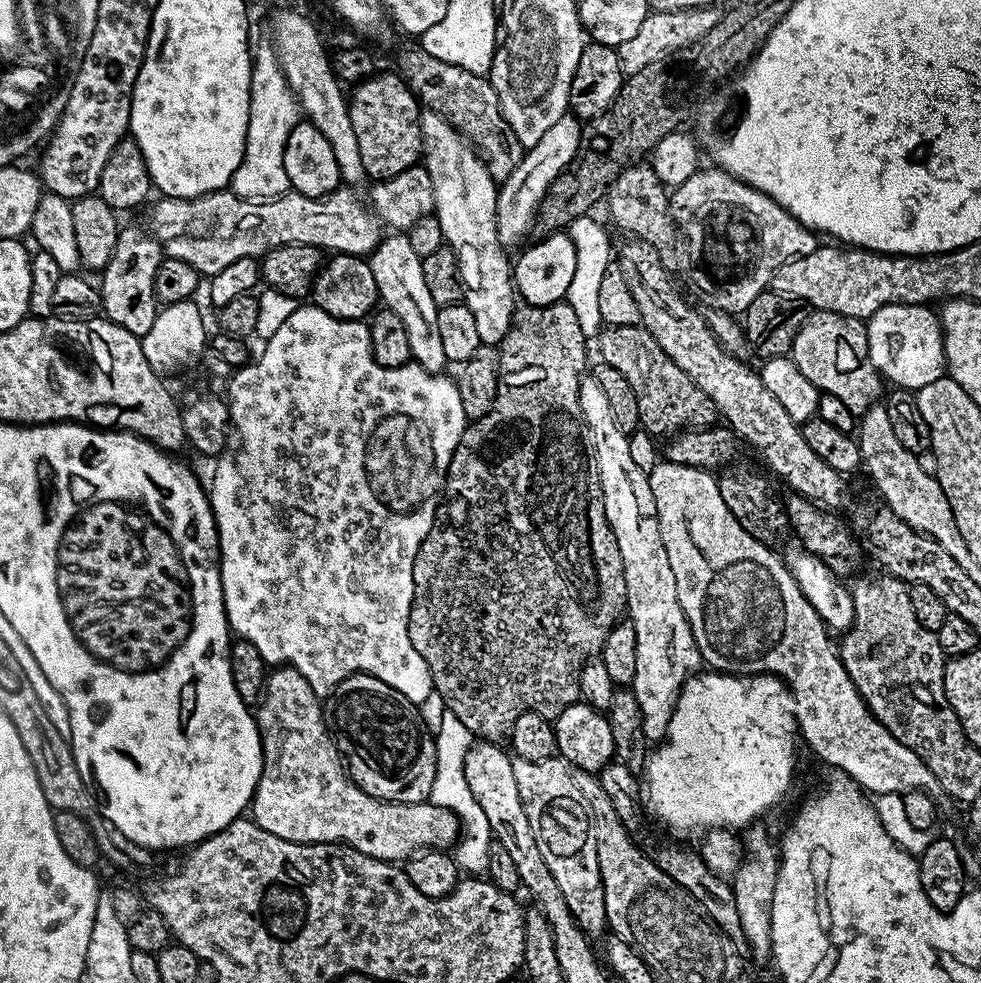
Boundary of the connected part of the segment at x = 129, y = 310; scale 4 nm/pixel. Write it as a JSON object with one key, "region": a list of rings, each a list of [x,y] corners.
{"region":[[[121,227],[117,231],[116,245],[110,254],[110,262],[99,277],[101,280],[98,280],[98,287],[100,307],[106,319],[111,324],[122,326],[122,330],[130,330],[130,334],[142,338],[150,334],[150,326],[154,326],[158,311],[154,278],[162,259],[162,249],[151,232],[140,228]]]}

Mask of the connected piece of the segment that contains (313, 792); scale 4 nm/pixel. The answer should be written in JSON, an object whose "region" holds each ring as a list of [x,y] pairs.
{"region":[[[280,666],[269,671],[255,718],[260,728],[264,765],[256,793],[252,795],[250,816],[262,830],[295,844],[347,844],[370,858],[389,862],[404,862],[425,850],[448,850],[457,843],[461,835],[460,819],[450,810],[429,802],[391,804],[389,800],[366,794],[352,781],[335,739],[324,724],[321,697],[310,690],[310,682],[298,670]]]}

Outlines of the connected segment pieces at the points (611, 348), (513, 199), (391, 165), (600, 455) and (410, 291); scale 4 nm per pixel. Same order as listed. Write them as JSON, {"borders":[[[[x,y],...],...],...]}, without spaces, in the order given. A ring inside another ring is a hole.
{"borders":[[[[643,326],[605,327],[598,337],[600,357],[603,363],[614,366],[622,378],[630,382],[634,398],[638,398],[640,428],[653,438],[671,437],[685,429],[703,430],[717,423],[718,413],[714,402],[698,390],[698,386],[658,346],[658,342]]],[[[566,114],[538,138],[534,147],[525,151],[522,162],[506,178],[496,193],[496,225],[498,226],[498,242],[506,250],[512,250],[515,244],[525,243],[524,235],[527,237],[532,230],[532,224],[536,220],[536,213],[540,211],[540,203],[554,178],[562,174],[580,145],[580,130],[582,124],[577,117]]],[[[377,71],[365,80],[357,83],[350,92],[348,113],[354,126],[354,138],[358,138],[358,151],[362,154],[362,166],[373,181],[389,180],[391,176],[402,174],[402,170],[417,167],[422,156],[420,147],[420,118],[422,105],[408,88],[408,82],[403,75],[392,72]]],[[[581,375],[578,406],[582,410],[590,455],[600,476],[606,518],[622,554],[628,599],[626,616],[632,621],[638,638],[634,678],[630,687],[642,710],[644,734],[649,741],[656,742],[667,733],[684,681],[701,667],[700,651],[694,642],[690,622],[686,614],[682,614],[682,606],[678,606],[674,570],[670,570],[670,558],[666,558],[666,546],[662,546],[648,473],[638,470],[634,463],[634,457],[630,455],[629,433],[623,432],[618,422],[614,422],[614,410],[610,410],[610,402],[602,386],[598,386],[595,375]]],[[[388,235],[381,239],[380,245],[370,254],[374,282],[380,291],[379,299],[383,307],[394,310],[394,314],[398,314],[398,318],[402,318],[406,325],[412,360],[422,365],[427,372],[443,373],[449,361],[442,350],[442,338],[438,335],[438,306],[434,298],[430,298],[426,277],[422,275],[422,258],[414,254],[414,246],[410,246],[407,235]]]]}

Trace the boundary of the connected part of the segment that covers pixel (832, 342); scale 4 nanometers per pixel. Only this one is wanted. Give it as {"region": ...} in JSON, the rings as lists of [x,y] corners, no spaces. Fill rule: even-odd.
{"region":[[[830,310],[809,311],[798,334],[792,339],[790,355],[798,370],[802,370],[802,374],[806,374],[806,378],[810,378],[810,382],[814,382],[814,386],[819,388],[821,393],[834,394],[834,398],[841,400],[846,405],[846,410],[850,410],[853,414],[863,414],[869,404],[875,404],[881,399],[882,377],[874,362],[870,362],[868,329],[863,320],[853,316],[843,316]]]}

